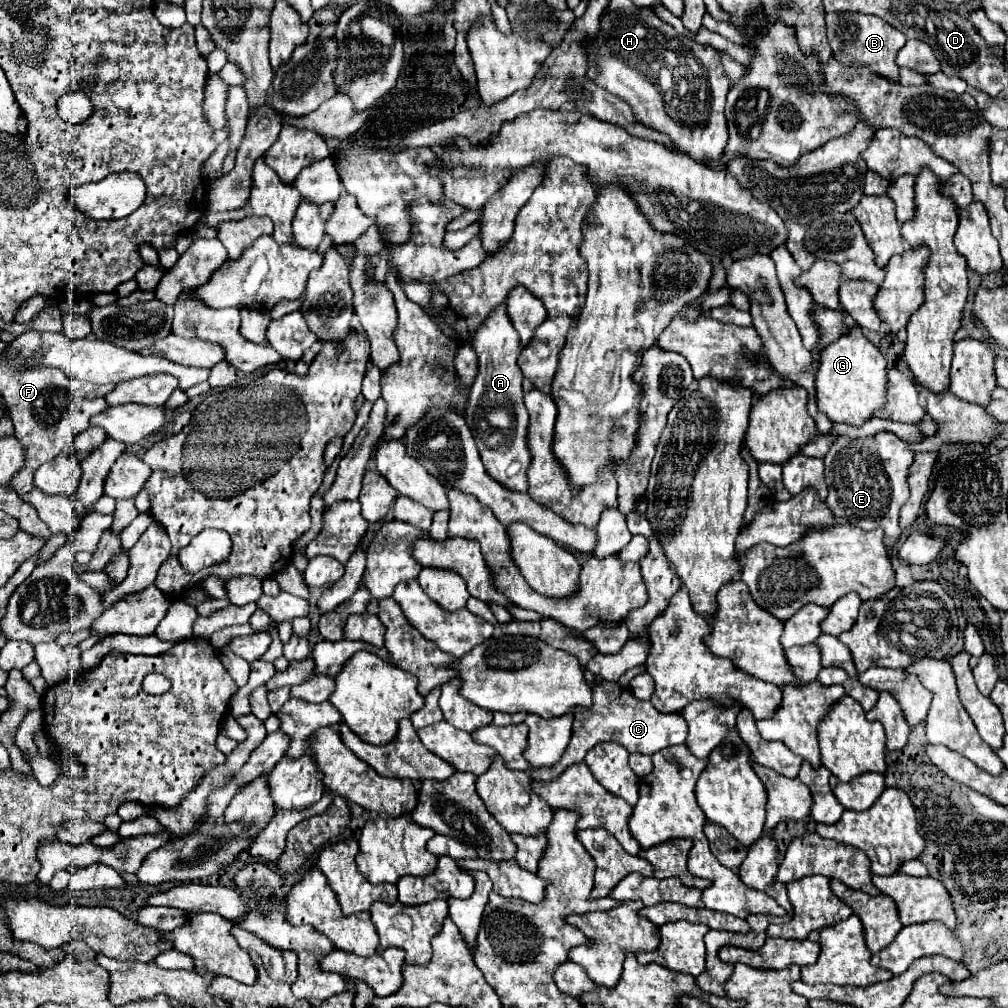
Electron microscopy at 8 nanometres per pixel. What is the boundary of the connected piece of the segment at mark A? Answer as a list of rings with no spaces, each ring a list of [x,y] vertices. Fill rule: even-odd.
[[[500,306],[482,322],[482,326],[476,332],[472,346],[478,356],[478,374],[470,388],[470,400],[466,406],[464,420],[474,434],[486,472],[504,488],[526,494],[526,468],[532,458],[526,444],[528,412],[522,402],[524,376],[516,364],[520,356],[520,338],[516,338],[516,330],[512,330],[510,324],[512,322],[508,322],[506,308]]]

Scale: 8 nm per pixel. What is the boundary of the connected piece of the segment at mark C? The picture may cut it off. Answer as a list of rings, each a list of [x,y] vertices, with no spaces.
[[[584,670],[584,680],[588,682],[592,690],[592,706],[576,706],[574,710],[574,728],[572,728],[572,740],[562,754],[562,758],[554,766],[544,768],[530,768],[532,778],[540,780],[552,780],[560,772],[564,772],[568,766],[582,762],[586,752],[594,748],[600,742],[618,742],[622,744],[630,754],[654,754],[666,746],[672,744],[684,744],[684,738],[688,734],[688,726],[680,714],[660,714],[650,700],[638,700],[628,688],[622,688],[616,682],[596,680],[596,676],[590,670]]]

